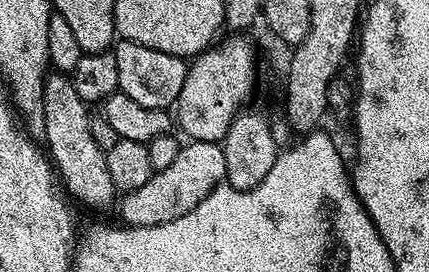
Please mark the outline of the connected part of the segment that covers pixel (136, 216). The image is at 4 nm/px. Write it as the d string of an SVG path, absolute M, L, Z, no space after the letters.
M203 140L186 142L181 145L172 166L164 166L164 170L155 172L140 190L132 190L121 197L123 225L131 228L147 228L160 226L164 222L176 222L176 218L184 218L218 184L226 179L224 170L224 154L221 143L213 144Z

